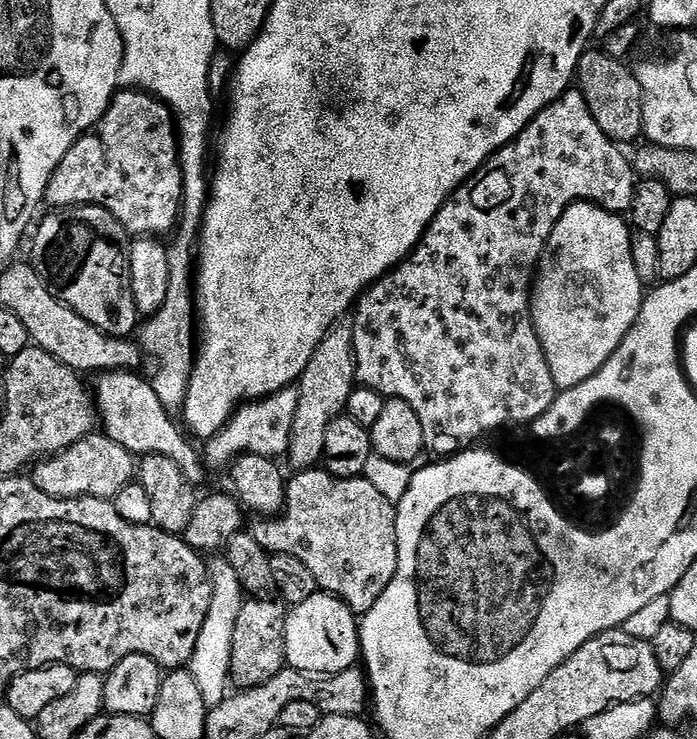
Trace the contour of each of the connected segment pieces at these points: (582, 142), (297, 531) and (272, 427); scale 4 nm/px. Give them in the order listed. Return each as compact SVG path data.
M579 90L563 92L550 106L530 121L516 139L494 153L473 174L449 200L440 207L438 214L425 230L420 243L408 255L403 264L387 272L377 280L354 305L354 315L350 323L354 330L354 354L356 355L357 385L372 388L382 393L385 398L395 398L402 402L410 402L414 406L414 414L422 422L424 447L436 458L451 458L465 450L471 449L483 432L492 432L495 428L504 430L508 423L518 420L536 419L556 401L558 389L554 377L550 375L550 366L546 362L546 354L542 350L542 342L538 342L538 334L532 321L532 293L534 277L538 271L540 255L544 252L546 242L562 214L572 204L591 202L608 212L628 214L632 211L634 194L638 177L633 161L623 156L621 145L615 144L609 136L602 134L598 122L594 122L594 114L588 105L588 99Z
M320 466L310 468L307 472L296 472L293 477L288 480L288 493L286 494L286 502L284 503L283 512L281 512L279 516L257 519L255 521L257 524L254 526L251 525L250 528L252 537L256 539L258 546L262 546L270 554L290 554L294 558L298 558L298 562L304 563L304 565L310 569L310 574L314 574L317 589L334 595L339 598L339 600L343 600L344 603L357 614L369 612L374 606L374 602L378 602L378 598L382 598L386 586L390 586L390 582L398 570L398 542L396 541L395 507L386 498L382 498L382 494L378 494L378 490L374 490L374 486L368 480L363 478L343 480L337 476L332 476Z
M299 387L283 388L261 400L250 400L240 405L228 423L206 441L202 456L216 468L231 465L237 456L258 454L280 458L290 446L290 429L294 426L294 414L298 414Z

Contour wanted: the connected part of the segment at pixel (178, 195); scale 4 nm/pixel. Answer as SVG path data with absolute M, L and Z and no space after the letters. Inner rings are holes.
M120 90L102 119L58 162L46 200L56 210L93 204L112 212L133 237L164 238L180 222L183 185L180 141L172 109L148 92Z

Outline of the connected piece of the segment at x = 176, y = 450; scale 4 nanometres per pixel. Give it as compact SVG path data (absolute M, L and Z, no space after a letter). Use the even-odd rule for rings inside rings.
M119 368L113 372L102 372L95 377L94 403L99 427L103 435L109 436L118 446L126 446L137 458L162 454L178 462L178 468L194 486L200 486L204 480L205 461L193 441L180 433L181 425L175 424L173 413L162 406L158 394L154 394L151 379L144 380L137 371ZM104 427L104 428L103 428ZM180 427L180 428L179 428ZM188 440L189 441L188 441Z

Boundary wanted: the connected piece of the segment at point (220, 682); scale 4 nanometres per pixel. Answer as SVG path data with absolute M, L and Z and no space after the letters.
M216 558L220 560L211 561L210 571L212 574L212 597L210 598L210 614L206 614L206 622L202 622L202 634L198 634L198 646L194 646L194 654L192 655L190 661L190 670L194 674L194 680L198 682L198 690L202 690L202 702L206 702L208 709L218 706L224 700L226 693L230 688L230 642L232 641L232 635L234 634L234 626L238 622L238 612L242 610L246 599L246 593L243 588L241 588L238 582L238 574L234 574L234 570L228 565L227 559Z

